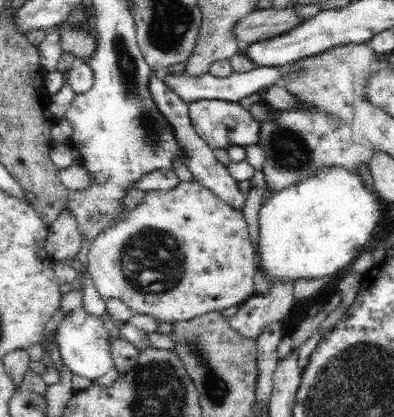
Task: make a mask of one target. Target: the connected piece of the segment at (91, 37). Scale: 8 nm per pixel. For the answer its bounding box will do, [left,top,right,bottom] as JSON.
[56,24,98,62]

